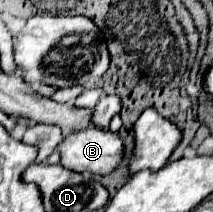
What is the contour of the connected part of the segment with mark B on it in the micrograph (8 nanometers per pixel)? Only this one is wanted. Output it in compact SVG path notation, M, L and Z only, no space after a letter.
M88 126L74 130L58 144L60 164L78 174L108 174L122 160L122 140L116 132Z

